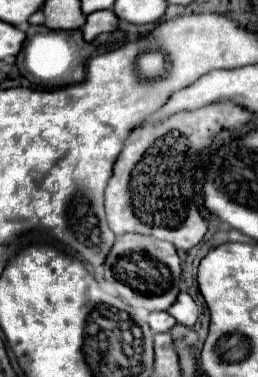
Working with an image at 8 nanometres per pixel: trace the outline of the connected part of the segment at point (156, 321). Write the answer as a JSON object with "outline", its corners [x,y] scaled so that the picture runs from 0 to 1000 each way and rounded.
{"outline":[[[636,825],[628,830],[581,830],[574,836],[574,862],[605,883],[651,883],[682,862],[682,846],[667,846],[667,836],[651,836]]]}

